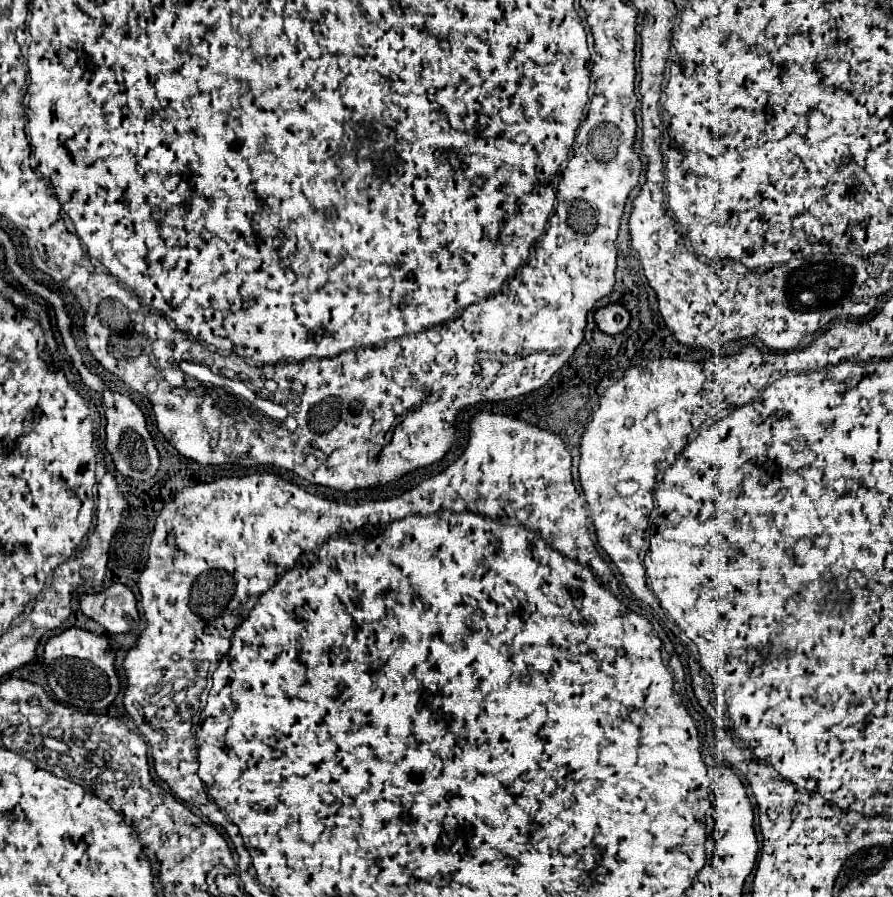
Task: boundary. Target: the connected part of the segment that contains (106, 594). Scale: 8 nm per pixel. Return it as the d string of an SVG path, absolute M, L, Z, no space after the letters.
M114 583L100 593L82 593L80 609L108 633L128 633L138 623L136 597L124 583Z

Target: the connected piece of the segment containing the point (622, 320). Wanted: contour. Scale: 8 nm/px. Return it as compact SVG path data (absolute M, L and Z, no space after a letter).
M610 303L606 307L596 309L596 323L598 323L600 331L604 331L608 335L616 335L628 327L630 313L622 303Z

